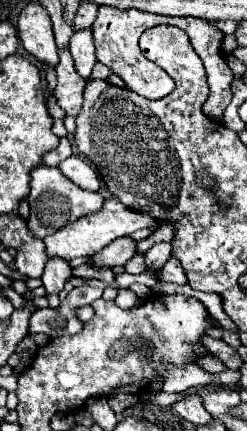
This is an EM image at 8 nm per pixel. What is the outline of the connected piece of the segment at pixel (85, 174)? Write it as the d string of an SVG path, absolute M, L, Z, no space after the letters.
M71 155L69 159L65 159L63 163L59 163L59 169L63 171L63 175L67 179L71 179L77 187L85 189L85 191L99 191L101 183L97 173L91 169L91 165L87 161L83 161L81 157Z

